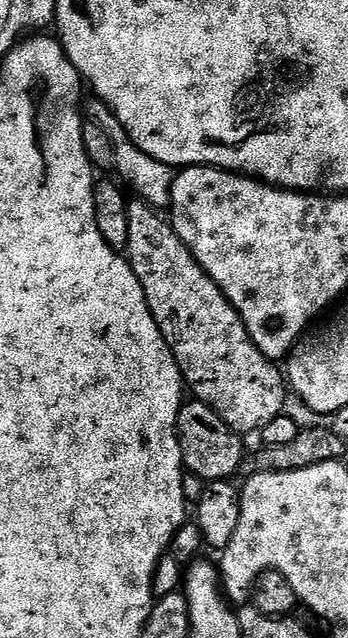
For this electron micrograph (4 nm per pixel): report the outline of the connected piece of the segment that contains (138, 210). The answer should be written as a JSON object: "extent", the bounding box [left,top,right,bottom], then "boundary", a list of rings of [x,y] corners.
{"extent":[126,196,290,436],"boundary":[[[132,196],[128,199],[127,222],[130,224],[126,257],[136,269],[136,274],[144,285],[146,300],[152,309],[154,320],[160,325],[160,331],[170,340],[176,363],[180,366],[180,374],[184,377],[184,385],[191,397],[197,402],[204,402],[231,430],[241,436],[249,436],[263,431],[270,420],[285,413],[284,401],[290,398],[290,387],[286,374],[280,370],[275,361],[267,358],[252,342],[246,324],[240,319],[240,313],[230,304],[230,300],[222,292],[222,288],[202,268],[190,248],[174,232],[171,221],[157,212],[143,196]]]}

